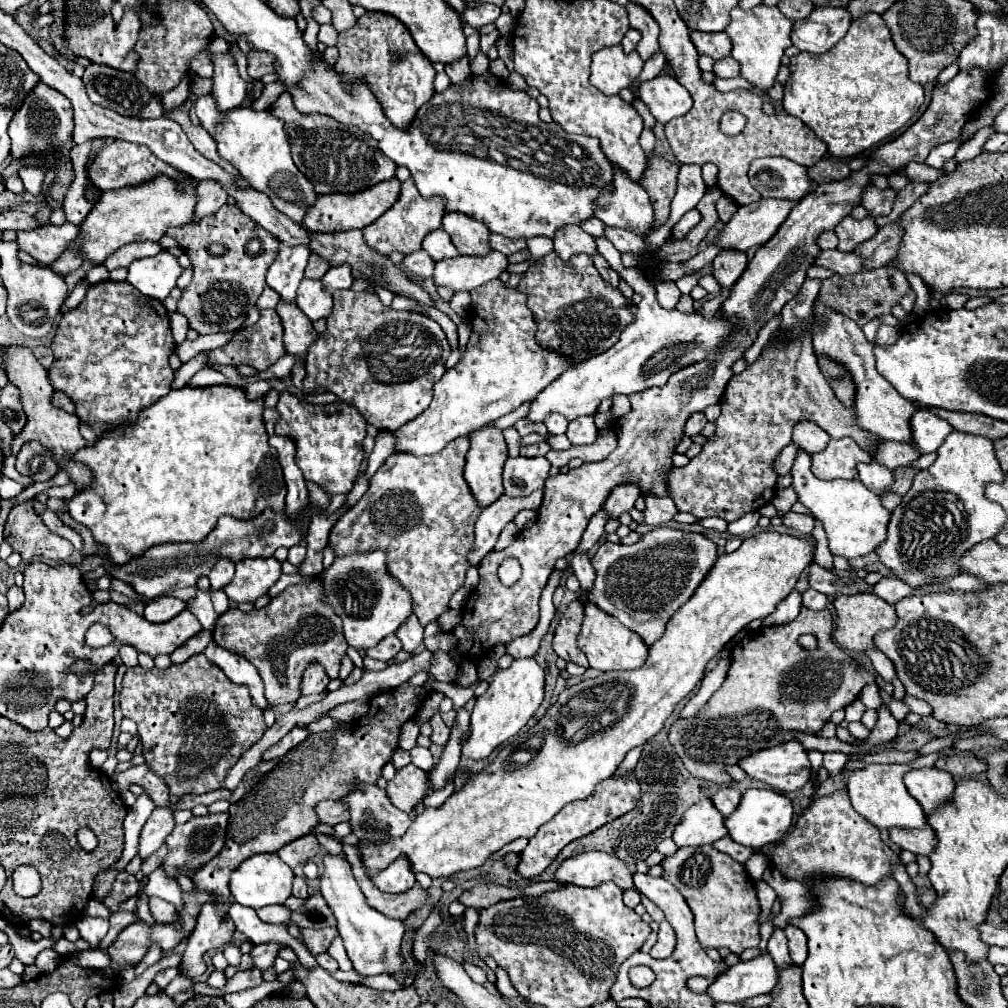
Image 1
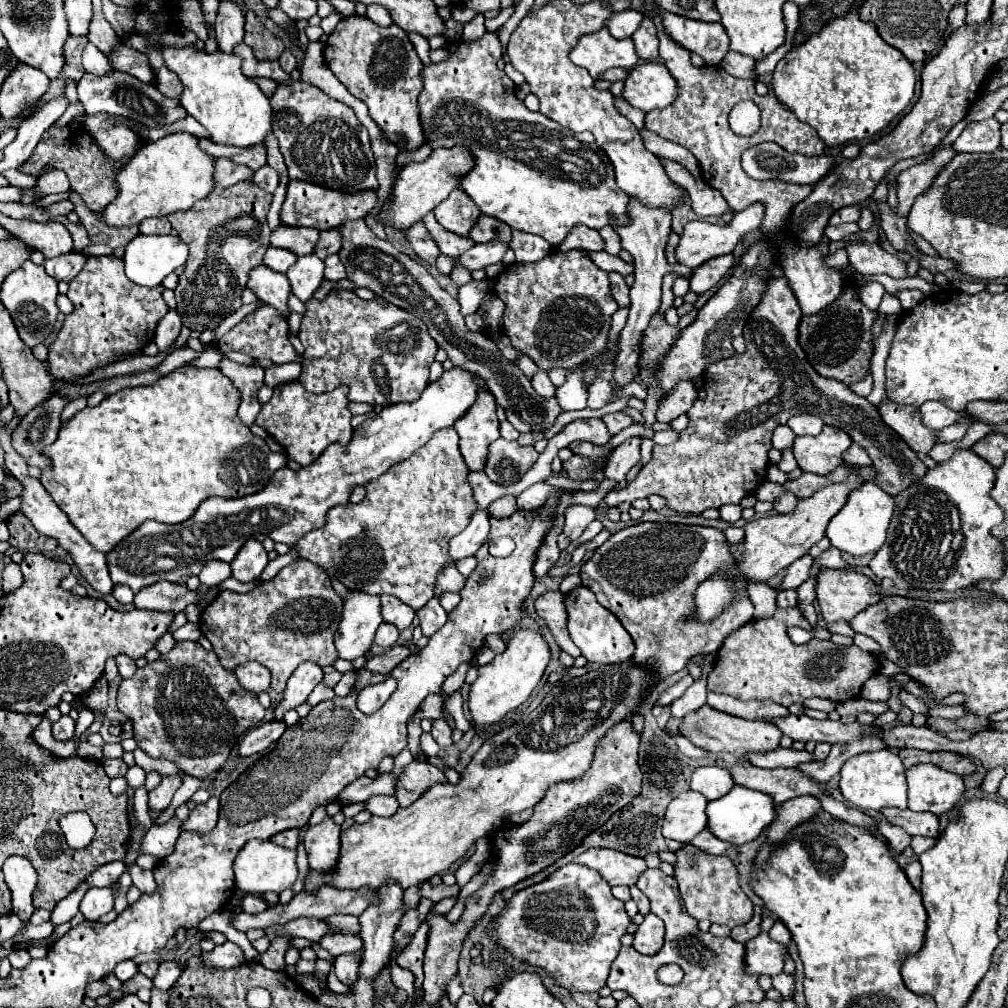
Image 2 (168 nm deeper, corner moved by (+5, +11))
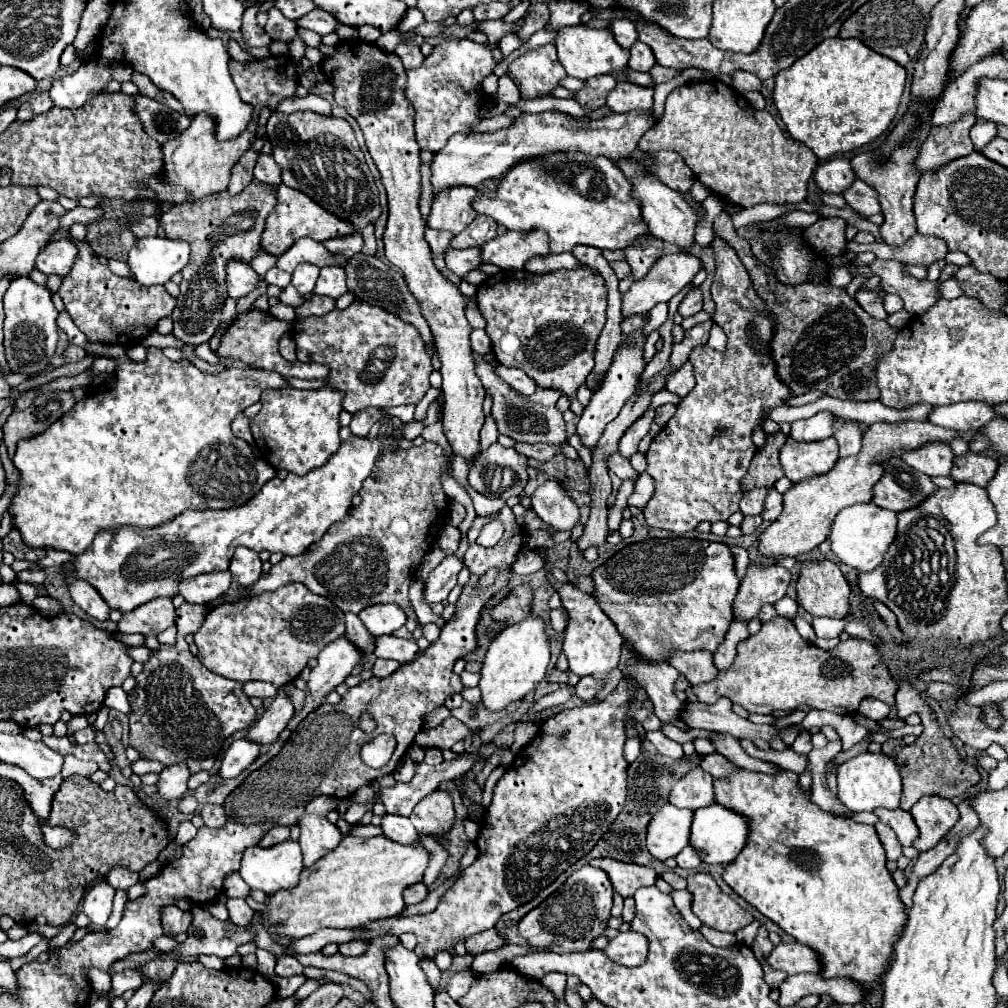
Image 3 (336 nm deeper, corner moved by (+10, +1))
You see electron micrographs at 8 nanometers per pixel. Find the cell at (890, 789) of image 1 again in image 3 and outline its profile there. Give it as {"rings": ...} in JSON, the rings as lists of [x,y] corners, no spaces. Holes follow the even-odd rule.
{"rings":[[[864,752],[856,758],[842,762],[838,768],[838,796],[842,804],[852,812],[862,812],[862,810],[872,812],[874,808],[880,806],[896,810],[900,806],[900,792],[902,792],[902,780],[896,762],[890,756]]]}

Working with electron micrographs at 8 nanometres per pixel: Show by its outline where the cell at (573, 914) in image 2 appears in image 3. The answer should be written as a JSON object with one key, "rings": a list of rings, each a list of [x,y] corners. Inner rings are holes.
{"rings":[[[590,864],[576,870],[564,886],[546,898],[538,908],[528,912],[520,924],[518,932],[528,940],[534,948],[550,948],[550,952],[586,952],[590,948],[590,942],[606,930],[606,920],[610,918],[612,908],[612,882],[608,880],[608,874],[600,868],[592,868]]]}

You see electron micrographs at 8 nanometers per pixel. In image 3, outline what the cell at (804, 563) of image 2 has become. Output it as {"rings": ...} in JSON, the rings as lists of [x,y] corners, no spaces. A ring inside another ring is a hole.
{"rings":[[[750,562],[744,572],[744,580],[734,598],[734,620],[750,622],[758,616],[764,604],[776,604],[790,584],[790,572],[778,564],[758,566]]]}

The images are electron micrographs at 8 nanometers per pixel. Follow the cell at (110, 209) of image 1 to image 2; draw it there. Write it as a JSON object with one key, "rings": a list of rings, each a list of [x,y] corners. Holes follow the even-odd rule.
{"rings":[[[187,132],[169,134],[157,142],[145,144],[115,178],[117,198],[101,212],[101,222],[113,228],[141,224],[149,216],[169,216],[179,210],[189,210],[197,200],[213,190],[213,158],[199,146],[197,138]]]}

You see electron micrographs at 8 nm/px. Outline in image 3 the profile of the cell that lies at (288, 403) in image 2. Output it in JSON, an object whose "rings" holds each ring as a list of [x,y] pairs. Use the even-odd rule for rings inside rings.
{"rings":[[[278,388],[266,390],[260,398],[262,410],[252,418],[254,442],[268,464],[304,476],[308,470],[324,466],[328,458],[340,448],[338,414],[342,410],[344,392],[332,388],[296,390]]]}

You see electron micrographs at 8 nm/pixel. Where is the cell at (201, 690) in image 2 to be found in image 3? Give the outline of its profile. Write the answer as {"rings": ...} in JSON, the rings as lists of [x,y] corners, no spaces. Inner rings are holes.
{"rings":[[[182,604],[176,610],[176,646],[160,646],[152,652],[152,658],[144,662],[142,672],[136,676],[136,686],[130,694],[130,746],[134,746],[142,758],[160,760],[166,766],[186,762],[192,774],[212,770],[220,742],[236,730],[250,728],[256,720],[256,710],[244,694],[242,684],[210,672],[188,650],[184,636],[202,626],[206,612],[208,608],[202,604]]]}

